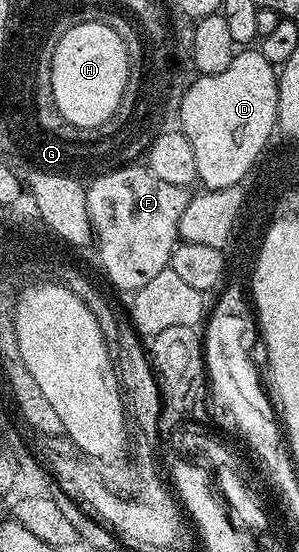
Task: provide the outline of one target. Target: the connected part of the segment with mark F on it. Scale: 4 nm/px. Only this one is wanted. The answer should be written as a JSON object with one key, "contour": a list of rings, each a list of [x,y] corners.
{"contour":[[[124,170],[93,186],[90,210],[102,239],[102,249],[96,257],[106,276],[119,289],[132,292],[143,288],[147,280],[159,276],[168,267],[173,247],[179,241],[179,220],[189,200],[190,196],[183,196],[164,182],[154,181],[141,170]]]}

